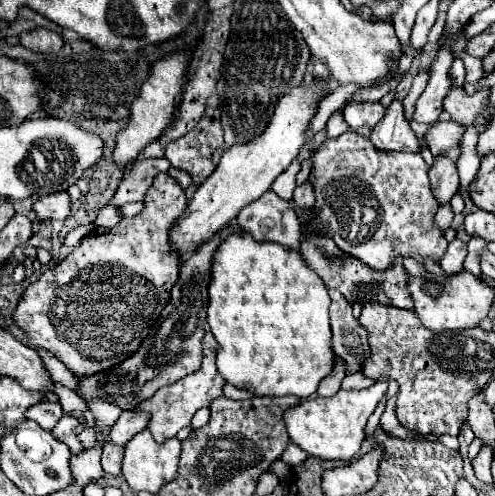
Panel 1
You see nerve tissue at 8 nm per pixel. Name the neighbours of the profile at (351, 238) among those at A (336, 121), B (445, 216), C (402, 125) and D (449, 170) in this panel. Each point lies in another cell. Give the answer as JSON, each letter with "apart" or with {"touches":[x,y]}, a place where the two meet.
{"A":{"touches":[339,135]},"B":{"touches":[435,220]},"C":{"touches":[391,150]},"D":{"touches":[431,189]}}

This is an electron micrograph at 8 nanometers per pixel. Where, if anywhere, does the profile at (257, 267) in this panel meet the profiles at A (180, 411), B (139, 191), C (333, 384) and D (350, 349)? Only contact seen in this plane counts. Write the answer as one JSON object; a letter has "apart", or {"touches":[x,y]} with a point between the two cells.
{"A":{"touches":[215,357]},"B":"apart","C":{"touches":[325,377]},"D":{"touches":[329,324]}}

